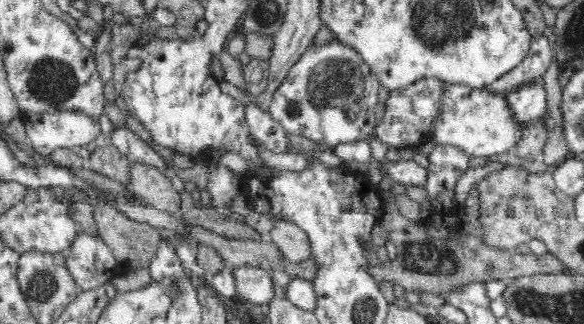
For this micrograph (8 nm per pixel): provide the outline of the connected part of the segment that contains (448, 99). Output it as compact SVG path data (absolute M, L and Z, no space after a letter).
M446 83L445 84L445 92L443 92L443 96L441 96L441 116L439 116L439 118L437 118L437 122L435 122L435 137L437 137L438 143L451 144L457 148L461 148L462 150L464 150L465 153L469 153L469 156L471 156L471 157L490 157L490 156L495 156L496 154L503 154L503 152L509 152L509 150L515 149L515 146L517 147L517 144L519 144L519 142L521 142L521 140L523 140L523 136L525 136L525 132L527 132L527 128L533 128L533 123L536 123L537 121L540 121L542 124L544 124L544 128L546 128L547 135L553 134L553 131L551 131L551 129L554 127L554 120L552 120L552 116L548 116L547 112L545 112L545 114L543 114L541 116L541 118L537 118L537 120L535 120L535 122L525 123L523 125L523 123L521 123L521 121L519 121L519 119L517 119L517 117L515 117L515 113L513 113L513 109L511 109L511 107L509 107L509 101L507 101L507 97L505 97L505 94L495 93L495 92L489 91L487 88L485 88L485 89L471 88L470 86L467 86L467 85Z

